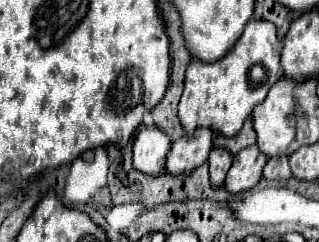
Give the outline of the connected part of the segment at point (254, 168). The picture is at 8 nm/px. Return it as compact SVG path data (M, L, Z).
M256 146L242 148L234 156L234 164L228 170L224 188L230 194L240 194L244 190L254 188L258 184L258 180L262 178L262 168L266 162L268 162L268 156L262 154Z

